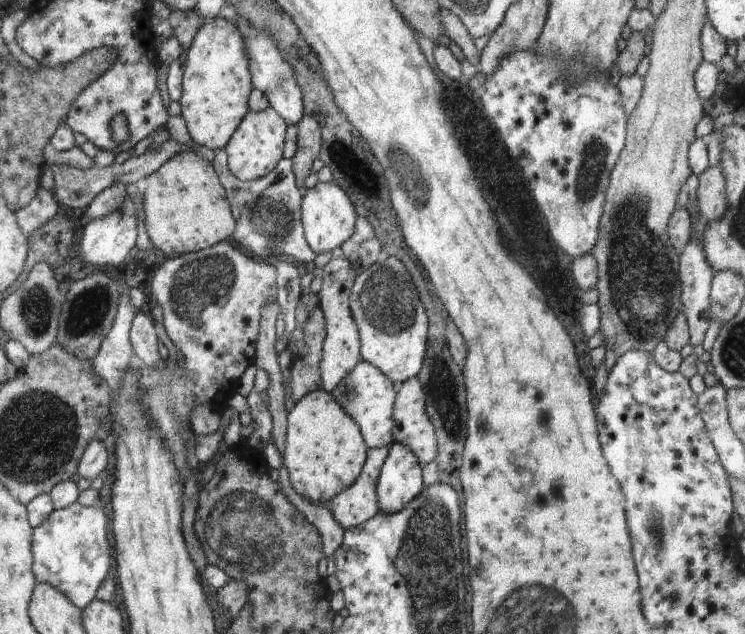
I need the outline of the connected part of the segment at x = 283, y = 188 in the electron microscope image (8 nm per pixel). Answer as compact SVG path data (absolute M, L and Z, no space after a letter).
M225 150L214 152L213 166L227 192L231 213L235 217L235 234L231 241L259 261L272 263L276 259L284 258L294 263L304 262L311 267L316 254L308 246L303 233L301 223L303 191L296 184L291 159L282 157L276 168L266 176L255 181L244 182L230 172Z

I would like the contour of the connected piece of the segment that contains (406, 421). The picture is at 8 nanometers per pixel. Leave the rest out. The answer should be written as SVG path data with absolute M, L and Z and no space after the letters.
M414 377L408 381L402 383L402 387L399 390L399 394L396 397L396 404L394 404L394 424L392 434L394 441L404 443L407 447L413 450L416 454L421 466L436 460L438 456L438 434L435 430L435 425L430 424L430 420L426 418L424 408L424 392L422 392L422 386L420 386L420 380Z

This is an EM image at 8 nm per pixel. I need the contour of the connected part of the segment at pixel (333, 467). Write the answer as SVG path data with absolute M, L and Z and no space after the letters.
M323 388L308 393L306 397L299 400L287 414L287 433L283 452L283 464L288 469L289 481L295 492L305 499L322 504L355 484L355 480L362 472L362 464L365 463L368 452L366 440L360 431L360 426L356 426L354 420L335 401L334 394Z

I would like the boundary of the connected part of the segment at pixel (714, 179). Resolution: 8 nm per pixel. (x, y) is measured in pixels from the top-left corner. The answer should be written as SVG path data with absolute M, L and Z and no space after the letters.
M718 164L715 167L708 167L699 178L697 188L697 208L699 216L706 224L720 220L727 207L727 194L725 178Z

